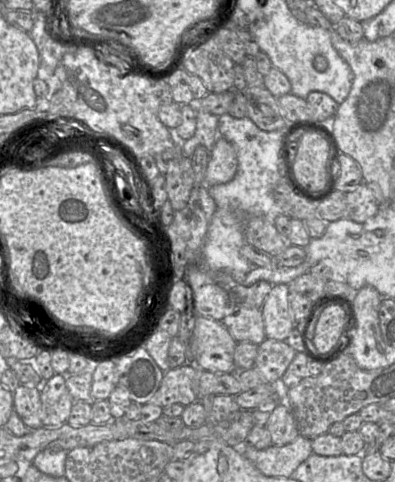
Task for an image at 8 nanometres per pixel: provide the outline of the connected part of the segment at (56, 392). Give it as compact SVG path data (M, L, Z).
M54 374L40 388L41 427L60 427L67 422L75 402L63 374Z

